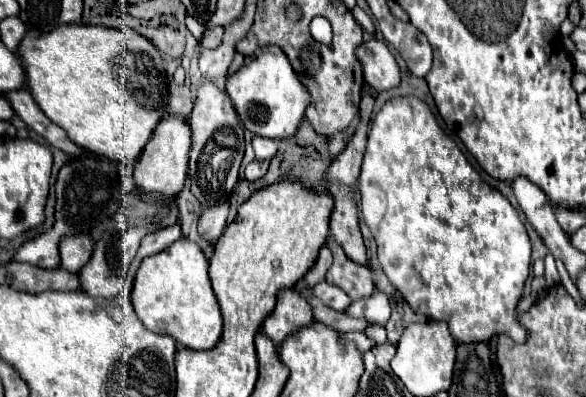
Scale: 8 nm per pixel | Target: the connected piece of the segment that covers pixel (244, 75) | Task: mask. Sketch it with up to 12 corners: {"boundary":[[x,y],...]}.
{"boundary":[[261,48],[227,78],[247,130],[295,134],[309,106],[283,50]]}

